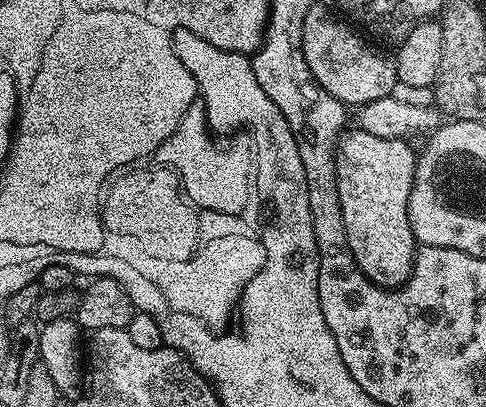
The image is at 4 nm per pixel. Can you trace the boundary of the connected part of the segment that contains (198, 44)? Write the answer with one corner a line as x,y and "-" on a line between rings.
176,28
174,44
185,62
185,70
193,74
199,87
201,103
207,111
207,120
215,130
236,129
241,127
256,131
259,149
262,151
263,185
275,198
279,211
278,226
283,228
313,228
309,214
309,190
305,182
305,169
301,166
301,154
297,154
297,142
293,138
293,130
289,130
289,122
285,122
285,114
273,106
269,94
261,90
257,83
257,74
253,74
251,56
245,52
230,52
213,46
213,42
205,42
205,38
197,38
193,30

